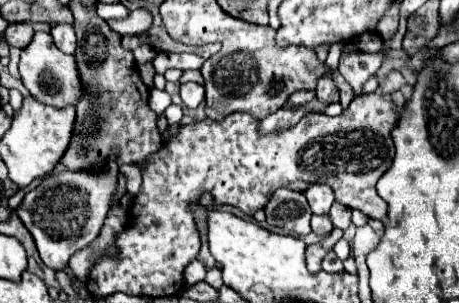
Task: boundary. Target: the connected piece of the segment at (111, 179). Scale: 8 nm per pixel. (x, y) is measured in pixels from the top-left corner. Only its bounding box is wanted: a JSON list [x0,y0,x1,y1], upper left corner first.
[18,162,118,270]

